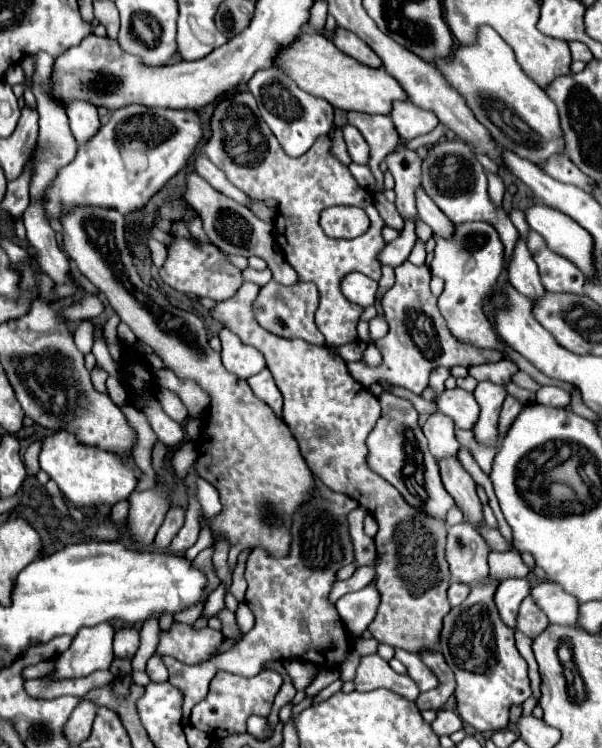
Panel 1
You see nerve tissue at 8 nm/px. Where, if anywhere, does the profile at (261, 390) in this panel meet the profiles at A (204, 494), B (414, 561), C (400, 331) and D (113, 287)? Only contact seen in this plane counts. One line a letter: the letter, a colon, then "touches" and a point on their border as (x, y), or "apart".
A: apart
B: touches (279, 390)
C: apart
D: touches (262, 400)

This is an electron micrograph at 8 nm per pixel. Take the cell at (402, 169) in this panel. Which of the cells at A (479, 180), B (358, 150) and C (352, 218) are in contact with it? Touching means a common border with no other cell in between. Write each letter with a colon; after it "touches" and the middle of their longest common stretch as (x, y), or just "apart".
A: touches (421, 172)
B: apart
C: apart

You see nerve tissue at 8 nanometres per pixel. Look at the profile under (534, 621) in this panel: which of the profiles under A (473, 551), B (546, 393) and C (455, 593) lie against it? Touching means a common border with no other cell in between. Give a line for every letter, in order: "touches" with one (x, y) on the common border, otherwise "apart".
A: apart
B: apart
C: apart

